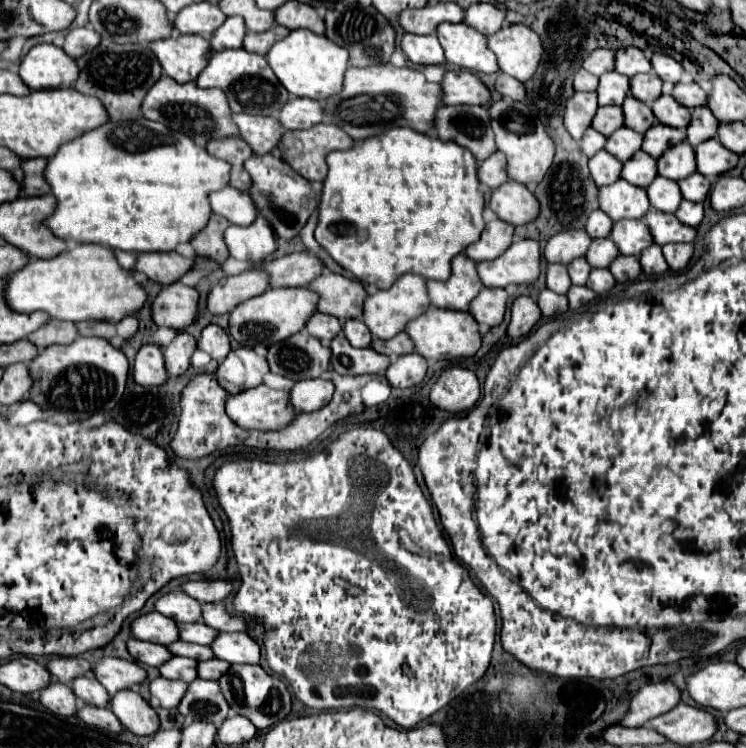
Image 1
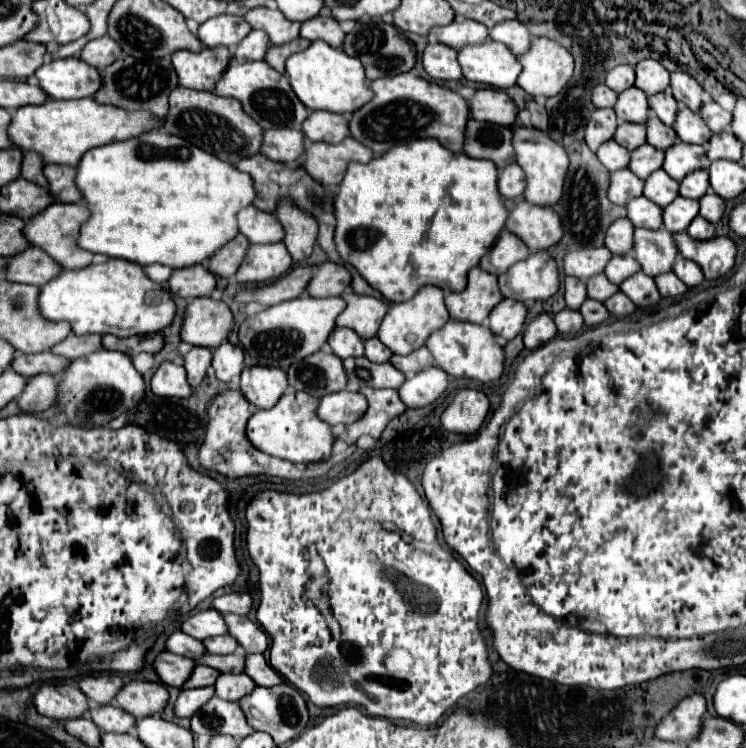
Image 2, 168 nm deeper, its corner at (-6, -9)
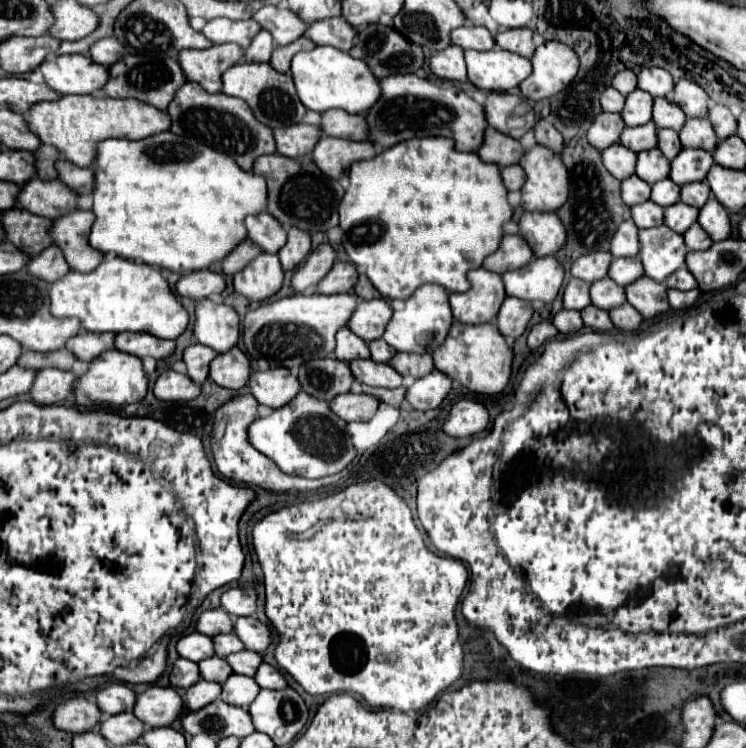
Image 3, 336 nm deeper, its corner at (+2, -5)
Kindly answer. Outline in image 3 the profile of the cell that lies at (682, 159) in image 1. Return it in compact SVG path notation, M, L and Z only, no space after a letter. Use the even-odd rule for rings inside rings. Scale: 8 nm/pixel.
M692 182L692 184L684 184L682 186L682 194L680 194L682 202L694 208L702 208L702 204L706 204L706 200L710 198L710 186L704 182Z

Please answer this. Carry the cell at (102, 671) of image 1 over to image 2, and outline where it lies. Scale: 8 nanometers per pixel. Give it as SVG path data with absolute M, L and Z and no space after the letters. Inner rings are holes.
M128 680L114 698L114 704L130 712L134 718L158 714L162 712L166 702L168 702L168 690L164 684L142 680Z

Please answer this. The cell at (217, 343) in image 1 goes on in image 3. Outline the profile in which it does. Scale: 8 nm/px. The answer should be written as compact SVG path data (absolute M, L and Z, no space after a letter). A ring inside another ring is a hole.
M240 348L218 354L210 364L210 378L222 388L240 390L250 380L250 360Z

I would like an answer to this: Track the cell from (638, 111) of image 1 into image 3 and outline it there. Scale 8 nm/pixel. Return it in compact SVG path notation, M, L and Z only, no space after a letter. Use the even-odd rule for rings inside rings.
M668 128L658 130L658 148L662 150L664 156L668 156L668 160L672 160L672 156L682 150L682 144L678 140L678 132L668 130Z

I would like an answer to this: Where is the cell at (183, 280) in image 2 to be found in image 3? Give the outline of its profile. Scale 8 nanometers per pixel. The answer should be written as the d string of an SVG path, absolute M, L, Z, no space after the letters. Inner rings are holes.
M212 270L184 274L176 284L176 292L180 296L192 298L196 302L210 298L212 294L222 294L224 290L226 290L226 282L224 282L222 274L216 274Z

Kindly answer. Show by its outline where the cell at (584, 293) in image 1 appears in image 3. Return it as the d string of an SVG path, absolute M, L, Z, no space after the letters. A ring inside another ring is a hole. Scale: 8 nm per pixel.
M596 306L584 308L584 310L582 310L582 320L584 320L584 324L586 324L588 328L598 330L598 332L608 332L608 330L614 328L608 312L606 312L606 310L600 310L600 308L596 308Z

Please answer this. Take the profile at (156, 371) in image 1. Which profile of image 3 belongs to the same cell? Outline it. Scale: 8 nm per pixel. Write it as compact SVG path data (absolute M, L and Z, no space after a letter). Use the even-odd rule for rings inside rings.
M168 370L156 380L154 396L166 402L186 402L200 396L200 386L196 386L186 374Z

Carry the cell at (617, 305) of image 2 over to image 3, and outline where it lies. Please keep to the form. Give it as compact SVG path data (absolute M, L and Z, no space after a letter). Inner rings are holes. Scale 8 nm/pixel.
M624 304L620 308L610 310L610 318L614 322L616 328L624 330L624 332L632 332L638 330L638 326L642 324L642 316L638 310L634 310L630 304Z

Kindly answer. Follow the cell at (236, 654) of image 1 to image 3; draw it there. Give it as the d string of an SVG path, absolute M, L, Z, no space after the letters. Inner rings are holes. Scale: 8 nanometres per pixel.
M266 662L258 668L258 672L256 672L254 678L256 678L256 682L258 682L260 688L268 688L268 690L282 690L282 688L288 686L286 680L284 680L284 676L276 668L272 668L270 664L266 664Z

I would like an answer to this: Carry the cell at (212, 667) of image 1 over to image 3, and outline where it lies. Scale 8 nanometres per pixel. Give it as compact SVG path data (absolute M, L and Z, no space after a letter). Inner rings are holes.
M234 674L222 684L222 696L220 698L226 704L248 708L250 702L254 702L254 696L258 696L258 692L260 692L260 686L256 684L254 678Z

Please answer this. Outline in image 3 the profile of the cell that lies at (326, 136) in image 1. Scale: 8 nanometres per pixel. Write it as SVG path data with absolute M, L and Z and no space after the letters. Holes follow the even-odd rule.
M322 136L312 152L312 160L316 166L326 172L326 176L340 180L352 162L370 160L376 156L374 144L370 142L354 142L344 138L330 138Z

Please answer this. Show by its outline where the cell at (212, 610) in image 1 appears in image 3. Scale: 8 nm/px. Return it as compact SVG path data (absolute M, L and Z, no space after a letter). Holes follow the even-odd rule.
M254 616L238 618L236 626L234 626L234 632L244 642L244 646L248 650L254 650L254 652L264 652L270 646L270 642L272 642L272 630L270 630L270 626L262 624Z

